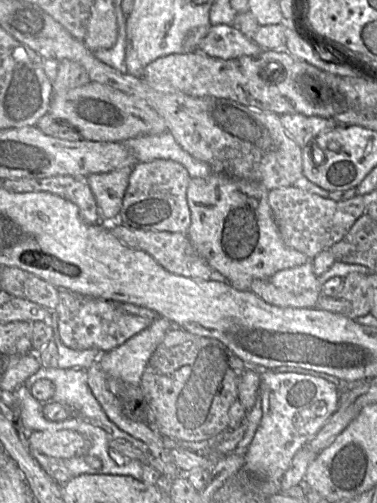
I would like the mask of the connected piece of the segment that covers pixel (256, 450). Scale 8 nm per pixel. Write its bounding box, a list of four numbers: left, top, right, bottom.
[245,369,340,481]

